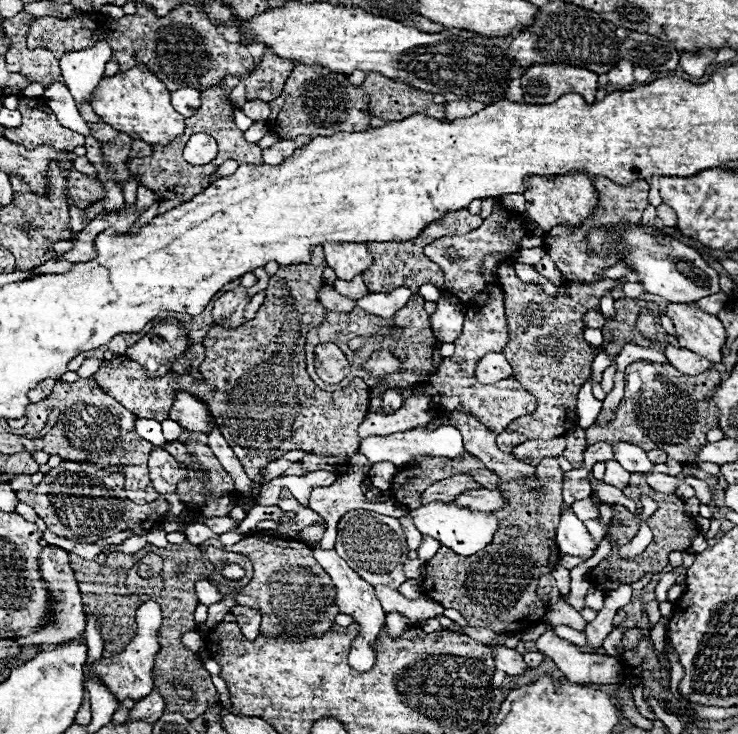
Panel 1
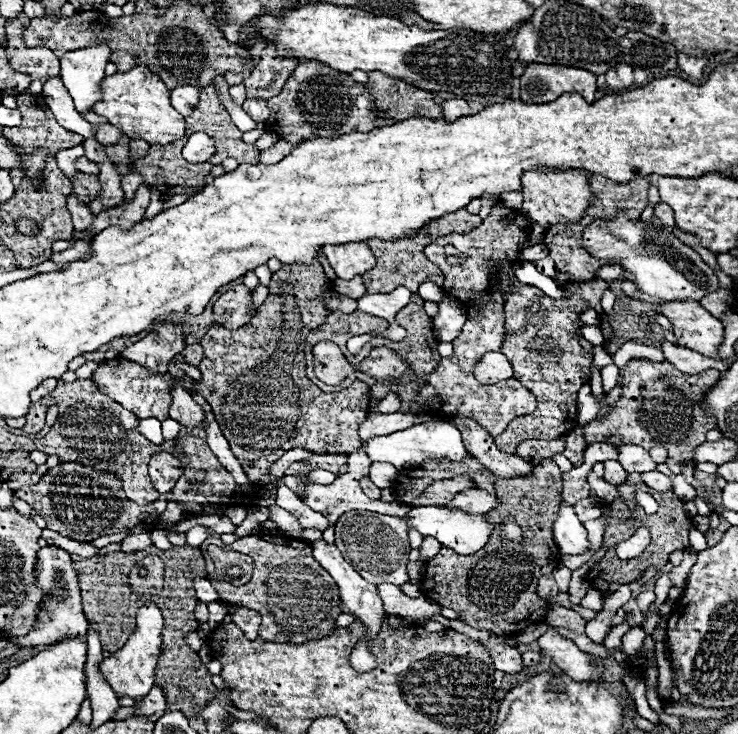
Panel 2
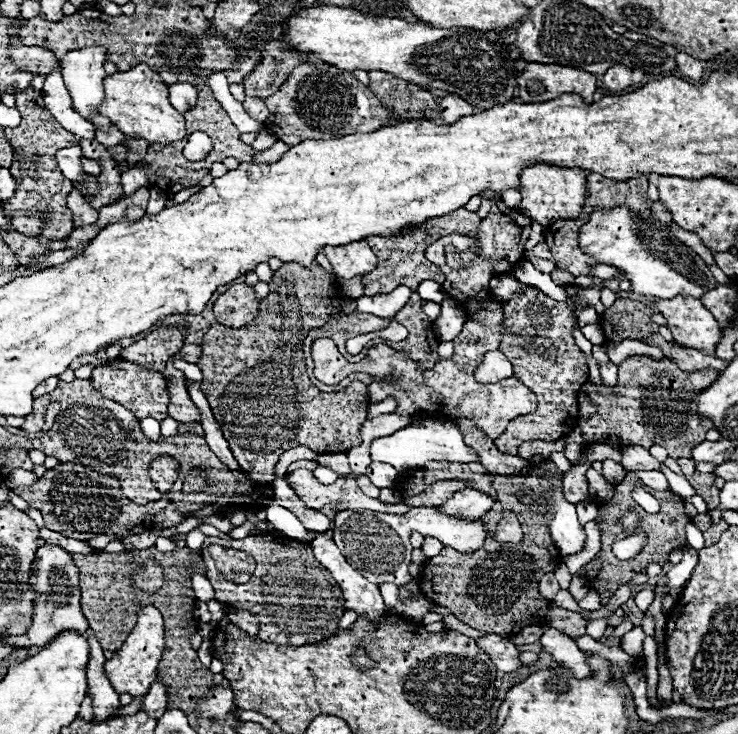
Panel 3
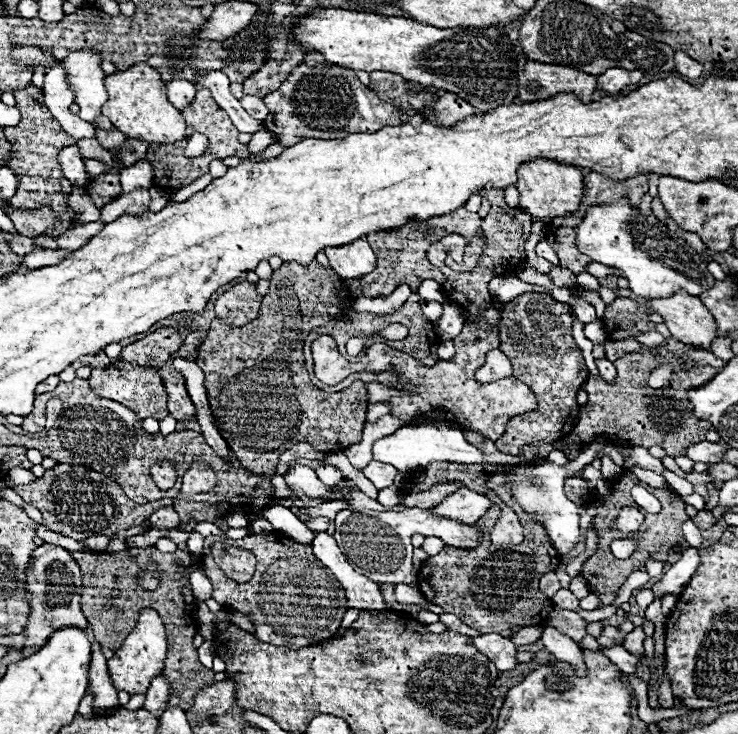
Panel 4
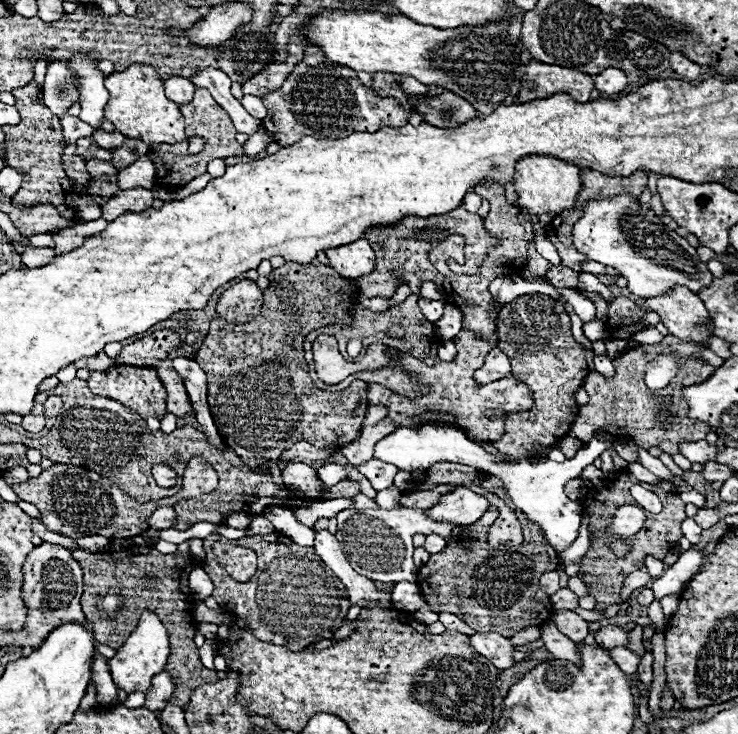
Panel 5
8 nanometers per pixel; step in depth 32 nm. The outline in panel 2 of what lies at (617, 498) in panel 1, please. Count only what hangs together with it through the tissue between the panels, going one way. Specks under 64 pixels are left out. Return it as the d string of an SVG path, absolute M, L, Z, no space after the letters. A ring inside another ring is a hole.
M592 472L588 474L588 484L590 484L590 492L592 492L596 498L600 498L602 502L612 502L612 500L618 498L616 486L604 482L604 478L600 478L600 476L592 474Z

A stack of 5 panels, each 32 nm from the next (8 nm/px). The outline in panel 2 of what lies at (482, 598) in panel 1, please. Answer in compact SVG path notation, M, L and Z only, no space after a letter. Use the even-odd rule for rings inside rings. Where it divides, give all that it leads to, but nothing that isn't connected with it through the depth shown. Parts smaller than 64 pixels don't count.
M542 460L534 466L532 474L524 478L498 478L494 486L500 498L500 508L490 510L486 518L498 526L502 518L514 516L522 526L522 540L508 542L500 540L498 534L492 534L490 542L472 556L460 556L450 548L442 548L426 562L420 584L422 594L440 606L456 610L460 620L472 628L488 630L498 636L514 636L532 624L544 622L550 604L538 596L536 586L542 574L552 572L560 564L560 552L552 540L552 522L556 520L562 490L560 480L562 472L554 460Z

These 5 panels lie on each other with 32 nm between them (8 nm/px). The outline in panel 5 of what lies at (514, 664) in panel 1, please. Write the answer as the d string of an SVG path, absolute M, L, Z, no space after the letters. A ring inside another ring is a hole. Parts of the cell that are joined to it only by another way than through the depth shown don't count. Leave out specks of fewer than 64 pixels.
M474 632L468 638L470 638L470 646L478 654L486 656L498 670L506 670L514 664L514 658L512 658L514 646L502 634L498 634L498 632Z

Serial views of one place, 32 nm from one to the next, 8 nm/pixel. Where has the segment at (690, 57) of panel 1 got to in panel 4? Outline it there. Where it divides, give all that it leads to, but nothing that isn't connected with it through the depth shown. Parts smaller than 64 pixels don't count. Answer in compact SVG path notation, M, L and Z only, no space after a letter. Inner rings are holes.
M674 52L674 70L690 80L696 80L702 74L702 64L692 58L686 58L684 52Z

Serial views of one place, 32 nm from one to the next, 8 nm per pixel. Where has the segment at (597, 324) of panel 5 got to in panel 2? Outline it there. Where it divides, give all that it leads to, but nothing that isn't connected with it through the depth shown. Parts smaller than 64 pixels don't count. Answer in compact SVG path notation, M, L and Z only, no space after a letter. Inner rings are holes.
M582 326L582 328L580 328L580 332L582 332L582 336L584 336L588 342L592 342L594 346L600 346L600 344L604 344L602 330L600 330L598 326Z

